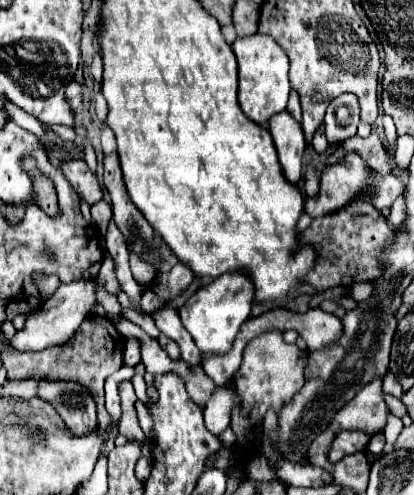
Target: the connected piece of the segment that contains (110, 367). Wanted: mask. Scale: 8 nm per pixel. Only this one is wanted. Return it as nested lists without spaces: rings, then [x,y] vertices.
[[[92,317],[88,319],[88,329],[80,329],[76,335],[70,337],[68,343],[48,347],[44,351],[32,353],[32,351],[2,351],[2,365],[8,369],[10,381],[24,381],[24,379],[48,379],[48,381],[76,381],[82,387],[86,387],[98,409],[98,427],[108,429],[110,415],[104,407],[104,381],[110,373],[118,371],[122,363],[122,351],[124,351],[124,337],[116,331],[116,327],[106,317]]]

